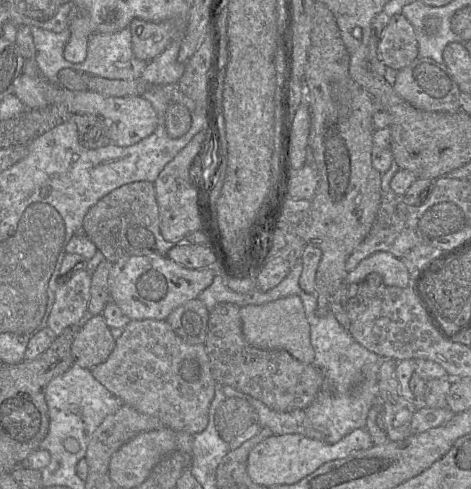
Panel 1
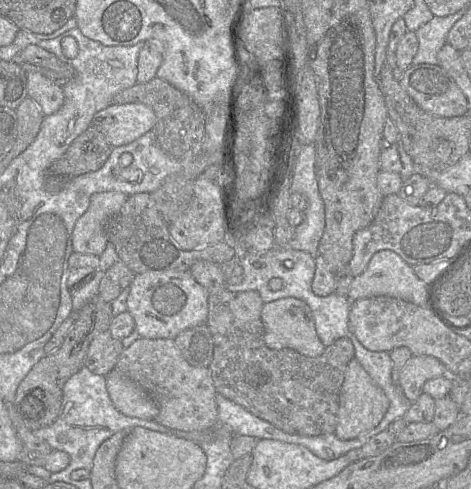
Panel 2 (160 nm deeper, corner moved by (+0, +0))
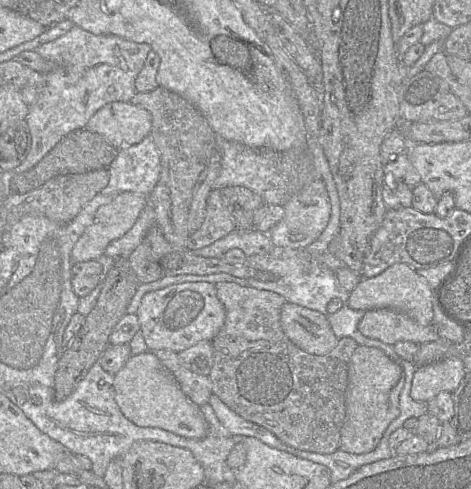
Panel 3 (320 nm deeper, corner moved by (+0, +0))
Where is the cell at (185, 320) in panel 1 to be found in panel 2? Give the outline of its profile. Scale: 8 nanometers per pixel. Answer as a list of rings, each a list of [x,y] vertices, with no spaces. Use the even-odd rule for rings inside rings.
[[[206,323],[180,332],[174,339],[183,358],[192,366],[208,367],[213,357],[213,338]]]

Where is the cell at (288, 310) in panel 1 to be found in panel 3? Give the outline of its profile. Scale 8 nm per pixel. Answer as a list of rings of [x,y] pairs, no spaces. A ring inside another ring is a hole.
[[[296,304],[282,306],[280,321],[286,337],[311,355],[326,355],[339,340],[325,315]]]

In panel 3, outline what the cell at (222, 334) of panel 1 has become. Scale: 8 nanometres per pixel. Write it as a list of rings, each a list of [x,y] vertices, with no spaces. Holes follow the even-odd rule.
[[[219,282],[215,288],[225,309],[225,321],[212,339],[214,359],[208,377],[213,394],[239,416],[269,430],[288,446],[318,454],[337,451],[346,417],[348,367],[358,344],[345,337],[326,355],[308,354],[294,345],[282,330],[281,309],[288,303],[282,296],[234,282]]]

